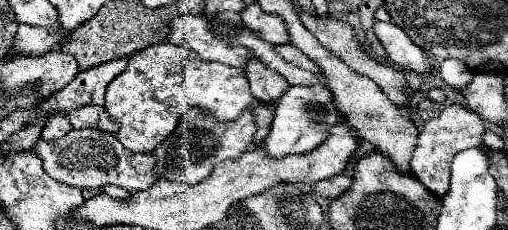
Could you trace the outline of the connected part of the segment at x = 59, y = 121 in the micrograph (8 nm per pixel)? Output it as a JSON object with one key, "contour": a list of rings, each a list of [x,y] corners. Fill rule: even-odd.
{"contour":[[[51,115],[49,121],[43,127],[43,139],[45,141],[55,141],[61,139],[63,135],[67,135],[71,129],[71,123],[65,115]]]}

